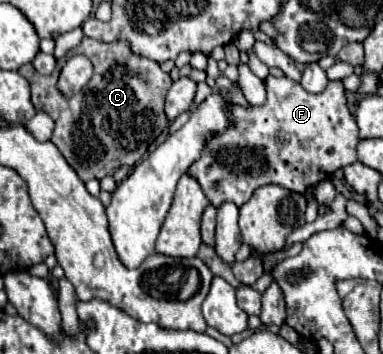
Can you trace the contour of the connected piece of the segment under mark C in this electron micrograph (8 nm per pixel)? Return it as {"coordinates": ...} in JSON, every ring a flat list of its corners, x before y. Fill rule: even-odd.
{"coordinates":[[82,38,76,48,58,60,52,74,42,76,32,64,24,64,18,72,28,78,32,86,32,102,36,110,50,114,56,122,52,142,60,148,68,164,84,182,114,174,114,170,122,164,134,166,146,154,150,142,154,142,162,134,164,126,168,126,164,98,172,84,170,74,162,72,156,62,134,54,126,40,106,44,92,38],[76,54,90,58,94,64,94,76,78,94,64,98,56,90,56,80,66,60]]}

